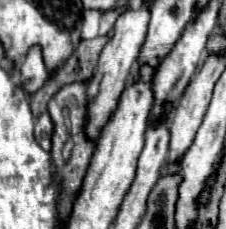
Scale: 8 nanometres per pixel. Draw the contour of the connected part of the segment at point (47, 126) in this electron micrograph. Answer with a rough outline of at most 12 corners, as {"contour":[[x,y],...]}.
{"contour":[[44,112],[34,126],[34,138],[48,152],[52,120]]}

